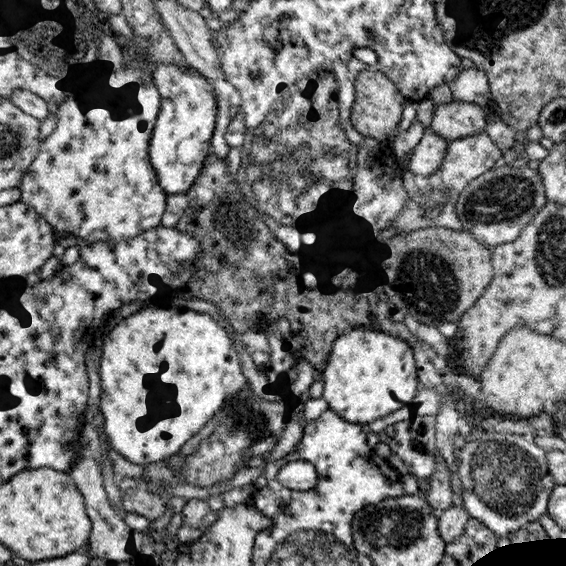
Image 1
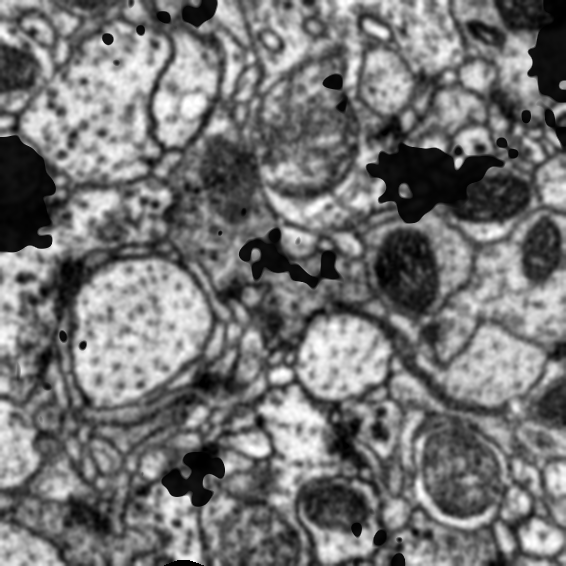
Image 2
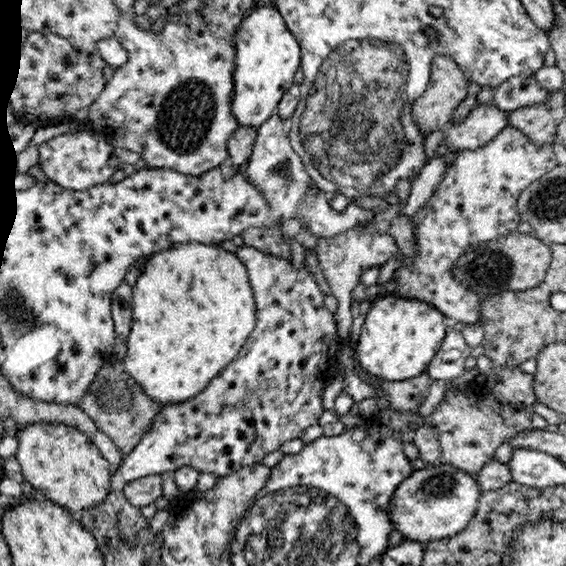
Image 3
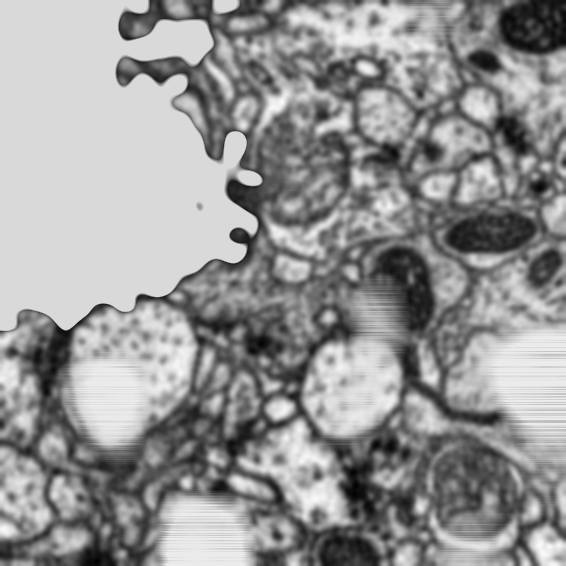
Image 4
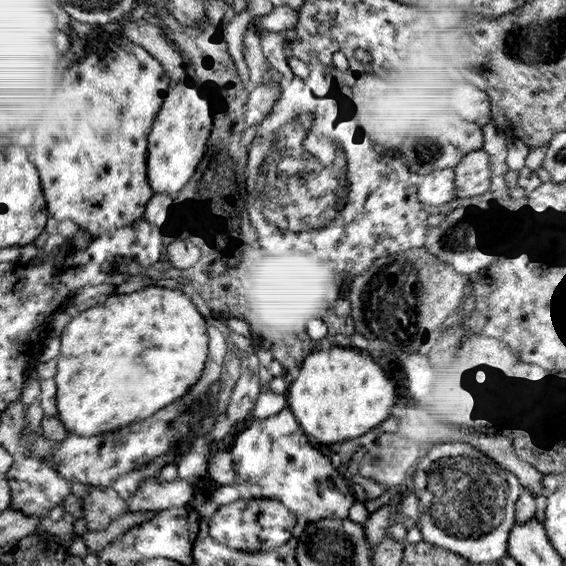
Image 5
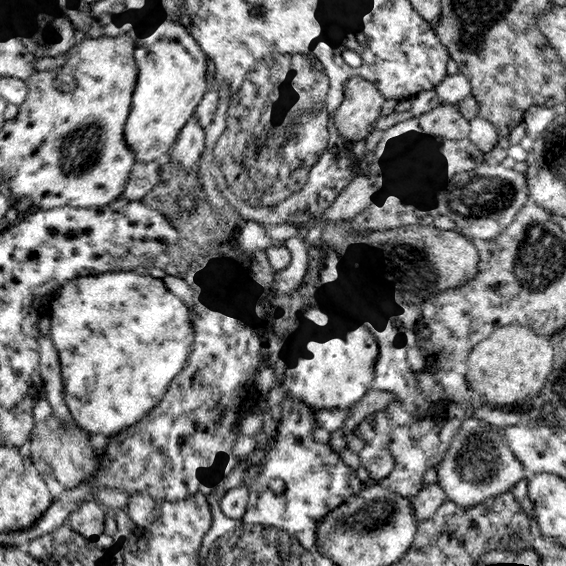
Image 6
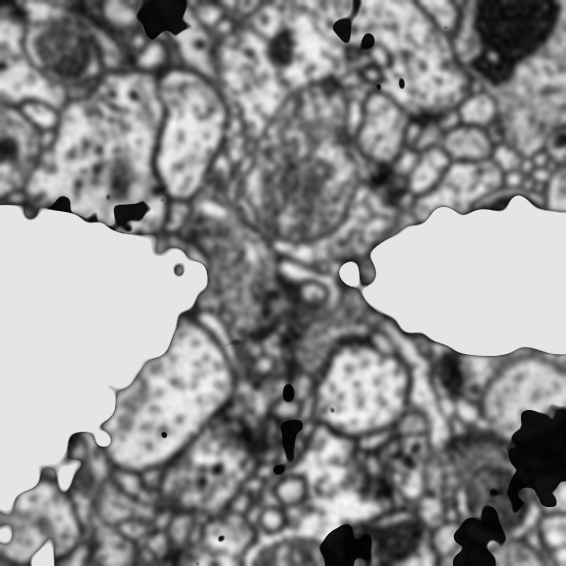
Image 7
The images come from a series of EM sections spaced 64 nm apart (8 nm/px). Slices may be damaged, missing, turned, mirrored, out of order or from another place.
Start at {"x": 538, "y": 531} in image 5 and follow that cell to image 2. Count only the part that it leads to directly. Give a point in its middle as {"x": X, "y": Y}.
{"x": 538, "y": 538}

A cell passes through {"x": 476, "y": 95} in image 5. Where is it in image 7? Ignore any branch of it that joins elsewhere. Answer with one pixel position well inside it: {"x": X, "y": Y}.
{"x": 479, "y": 110}

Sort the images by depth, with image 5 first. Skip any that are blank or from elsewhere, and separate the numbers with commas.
5, 4, 2, 1, 7, 6, 3

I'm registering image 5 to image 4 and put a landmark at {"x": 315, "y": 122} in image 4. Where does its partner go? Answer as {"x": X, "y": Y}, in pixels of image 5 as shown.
{"x": 319, "y": 119}

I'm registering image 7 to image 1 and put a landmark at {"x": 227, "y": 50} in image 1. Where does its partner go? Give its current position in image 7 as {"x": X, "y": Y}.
{"x": 234, "y": 63}

